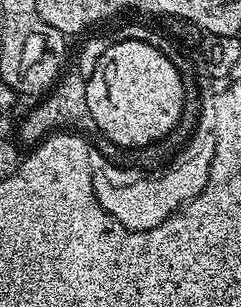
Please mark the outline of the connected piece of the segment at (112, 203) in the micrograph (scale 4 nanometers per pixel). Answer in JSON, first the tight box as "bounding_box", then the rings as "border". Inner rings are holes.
{"bounding_box":[90,96,219,232],"border":[[[207,96],[207,99],[201,104],[201,114],[191,138],[183,150],[170,162],[167,168],[168,171],[157,174],[143,174],[135,168],[117,166],[105,158],[99,152],[99,149],[93,148],[90,152],[90,170],[95,197],[107,213],[111,214],[113,218],[121,222],[131,232],[144,232],[159,226],[165,218],[182,207],[182,204],[192,200],[193,197],[199,196],[201,190],[205,188],[209,178],[209,166],[212,165],[213,153],[216,149],[216,130],[218,128],[219,117],[216,114],[214,99]]]}

